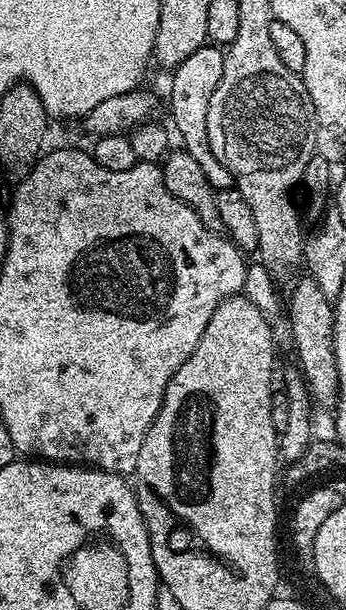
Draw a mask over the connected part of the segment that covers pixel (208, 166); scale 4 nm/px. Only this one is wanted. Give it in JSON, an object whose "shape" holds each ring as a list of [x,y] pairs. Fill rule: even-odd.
{"shape":[[[204,45],[189,53],[185,61],[181,61],[178,67],[174,68],[171,79],[171,119],[175,122],[174,134],[183,138],[182,150],[188,151],[201,165],[205,177],[209,177],[211,186],[216,189],[232,186],[233,180],[229,169],[213,157],[213,149],[209,145],[209,129],[207,118],[209,117],[209,97],[213,97],[213,89],[217,89],[217,81],[221,81],[223,72],[224,52],[215,45]]]}

